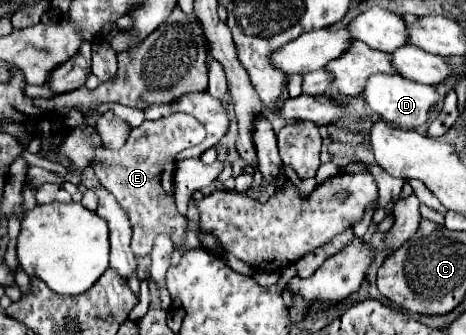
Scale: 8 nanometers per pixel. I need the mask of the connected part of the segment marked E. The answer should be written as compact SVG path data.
M174 113L158 121L144 121L126 139L120 151L110 151L104 145L92 145L92 169L100 181L126 211L132 223L132 253L146 257L152 253L154 239L160 233L172 237L174 247L184 245L186 217L178 213L174 201L174 171L176 155L206 137L204 127L186 113Z

